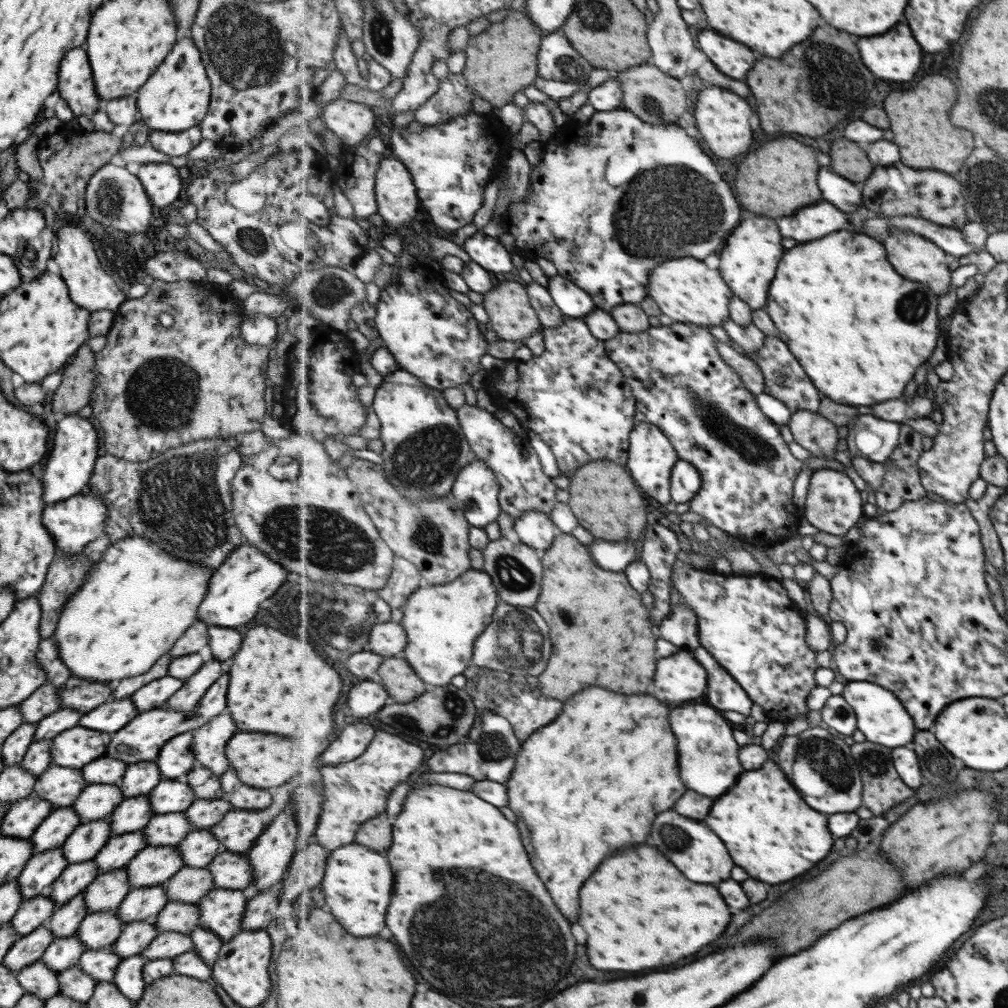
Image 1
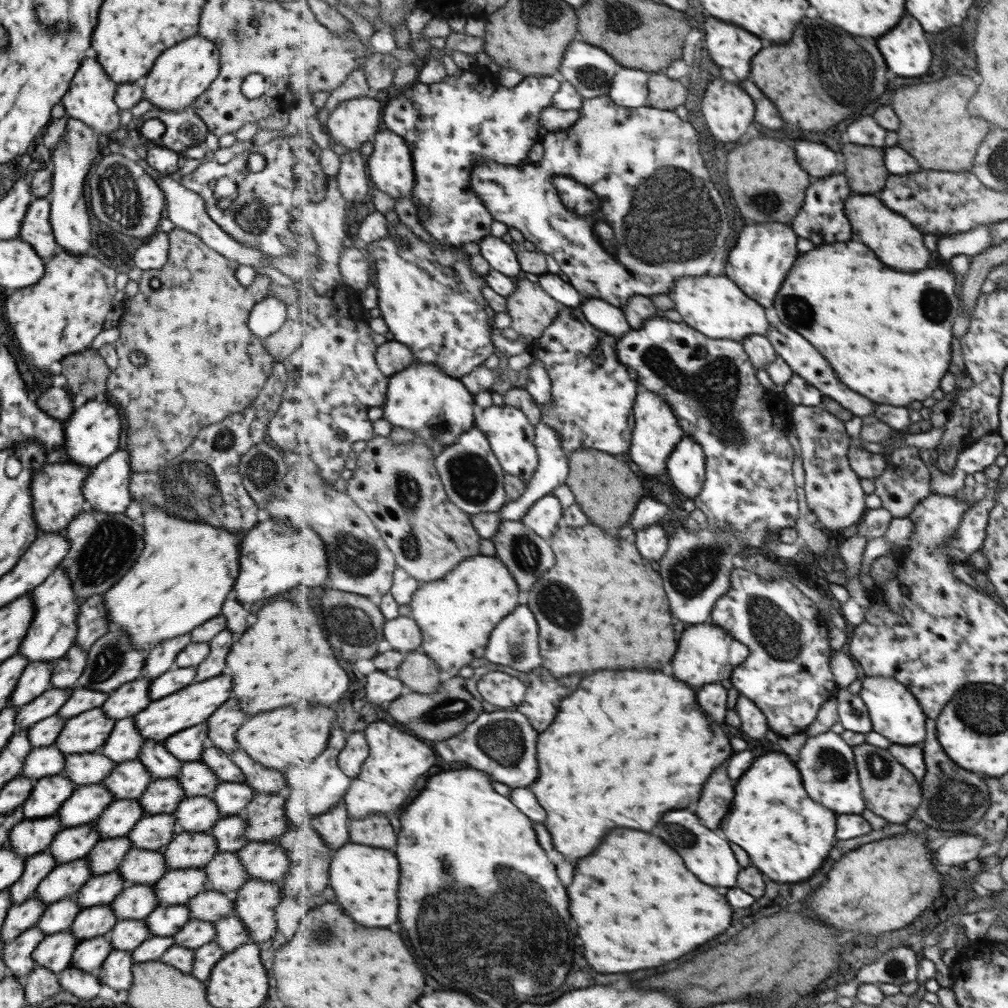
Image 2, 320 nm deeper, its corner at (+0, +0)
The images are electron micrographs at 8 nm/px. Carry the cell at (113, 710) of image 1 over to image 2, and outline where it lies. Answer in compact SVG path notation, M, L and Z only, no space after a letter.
M145 678L133 680L131 684L121 684L119 688L108 694L107 702L100 706L103 714L107 714L113 720L121 720L141 712L149 704L147 688L149 680Z

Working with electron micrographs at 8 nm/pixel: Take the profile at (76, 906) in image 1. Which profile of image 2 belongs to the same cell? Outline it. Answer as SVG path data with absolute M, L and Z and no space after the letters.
M116 870L90 879L73 895L73 901L81 909L91 906L109 905L126 886L124 878Z

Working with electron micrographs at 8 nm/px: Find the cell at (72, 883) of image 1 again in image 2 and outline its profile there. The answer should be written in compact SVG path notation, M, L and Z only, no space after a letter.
M126 836L100 838L97 844L86 854L92 875L115 871L131 847L131 841Z

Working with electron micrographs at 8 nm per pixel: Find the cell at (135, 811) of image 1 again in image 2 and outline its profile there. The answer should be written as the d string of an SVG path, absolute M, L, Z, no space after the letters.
M176 777L151 780L138 798L145 815L171 814L184 797Z

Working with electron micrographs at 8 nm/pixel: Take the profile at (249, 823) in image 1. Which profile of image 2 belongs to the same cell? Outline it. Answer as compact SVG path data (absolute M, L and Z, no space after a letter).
M259 793L247 803L243 812L246 820L244 837L249 841L271 841L282 835L288 828L284 810L284 793Z

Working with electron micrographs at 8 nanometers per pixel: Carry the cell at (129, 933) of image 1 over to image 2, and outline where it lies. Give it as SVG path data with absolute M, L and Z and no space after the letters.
M185 905L155 907L145 918L148 932L153 937L172 936L188 920L190 912Z

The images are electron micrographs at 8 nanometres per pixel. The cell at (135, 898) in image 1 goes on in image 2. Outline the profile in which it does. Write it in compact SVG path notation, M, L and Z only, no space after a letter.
M201 869L167 870L153 884L157 904L161 906L185 905L193 896L205 890L206 876Z

